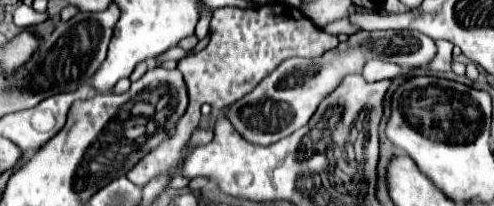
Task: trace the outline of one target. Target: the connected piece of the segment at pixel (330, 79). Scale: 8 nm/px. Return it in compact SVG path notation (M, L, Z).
M357 31L349 35L347 41L341 41L337 49L329 49L329 53L323 53L321 57L293 57L283 61L251 93L229 105L227 117L247 141L257 145L271 145L303 127L311 119L319 103L333 89L337 89L337 83L341 83L347 75L361 73L363 65L369 59L381 59L411 69L429 65L435 55L435 41L417 31Z

